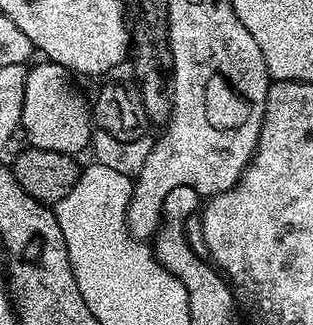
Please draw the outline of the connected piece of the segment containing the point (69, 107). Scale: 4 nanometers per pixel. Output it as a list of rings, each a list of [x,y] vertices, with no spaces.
[[[39,60],[35,67],[27,70],[27,78],[23,82],[23,121],[22,133],[27,133],[27,138],[36,150],[52,150],[78,155],[78,150],[86,151],[93,133],[92,107],[88,99],[83,99],[83,94],[71,83],[72,71],[66,70],[61,64]]]

